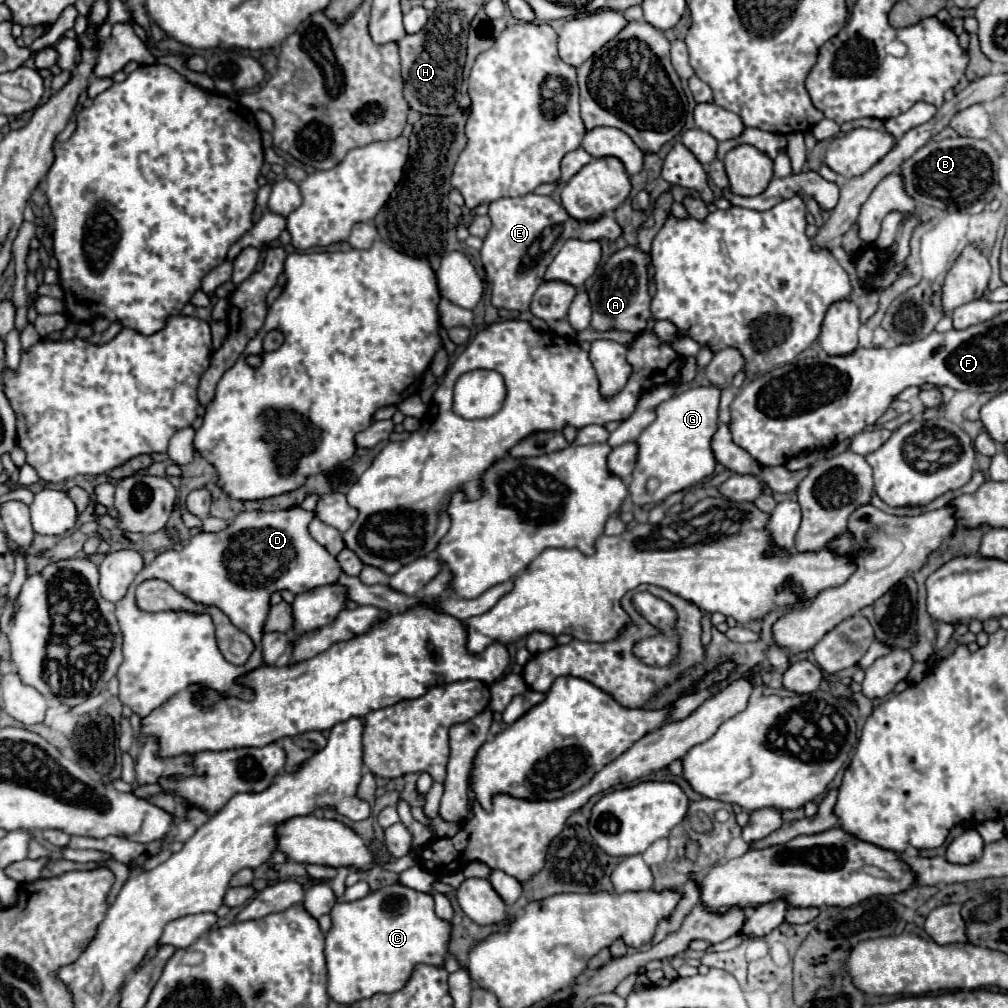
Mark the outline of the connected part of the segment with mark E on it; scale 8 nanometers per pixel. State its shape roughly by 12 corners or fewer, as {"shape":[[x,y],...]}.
{"shape":[[535,192],[491,202],[481,260],[493,306],[521,312],[567,240],[615,242]]}

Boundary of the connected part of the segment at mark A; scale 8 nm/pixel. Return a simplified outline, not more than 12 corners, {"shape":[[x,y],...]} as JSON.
{"shape":[[617,250],[589,290],[599,332],[651,318],[651,256]]}

